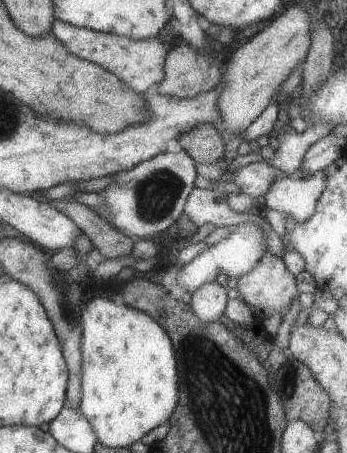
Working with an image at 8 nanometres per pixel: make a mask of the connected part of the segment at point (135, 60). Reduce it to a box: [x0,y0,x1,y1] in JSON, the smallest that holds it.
[53,19,168,94]

